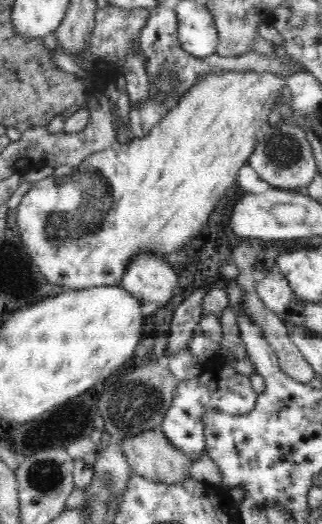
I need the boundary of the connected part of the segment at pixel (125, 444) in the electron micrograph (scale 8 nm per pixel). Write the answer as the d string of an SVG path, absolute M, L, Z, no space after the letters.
M159 428L125 437L120 442L133 474L164 484L183 484L189 479L188 469L193 464L192 460L175 448Z

